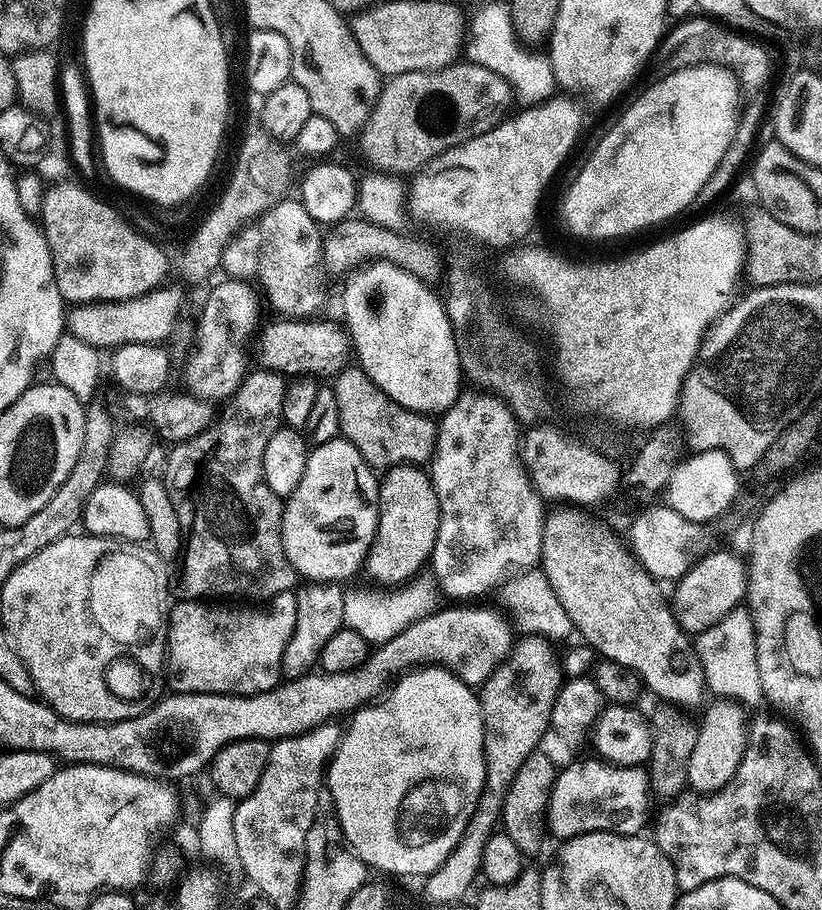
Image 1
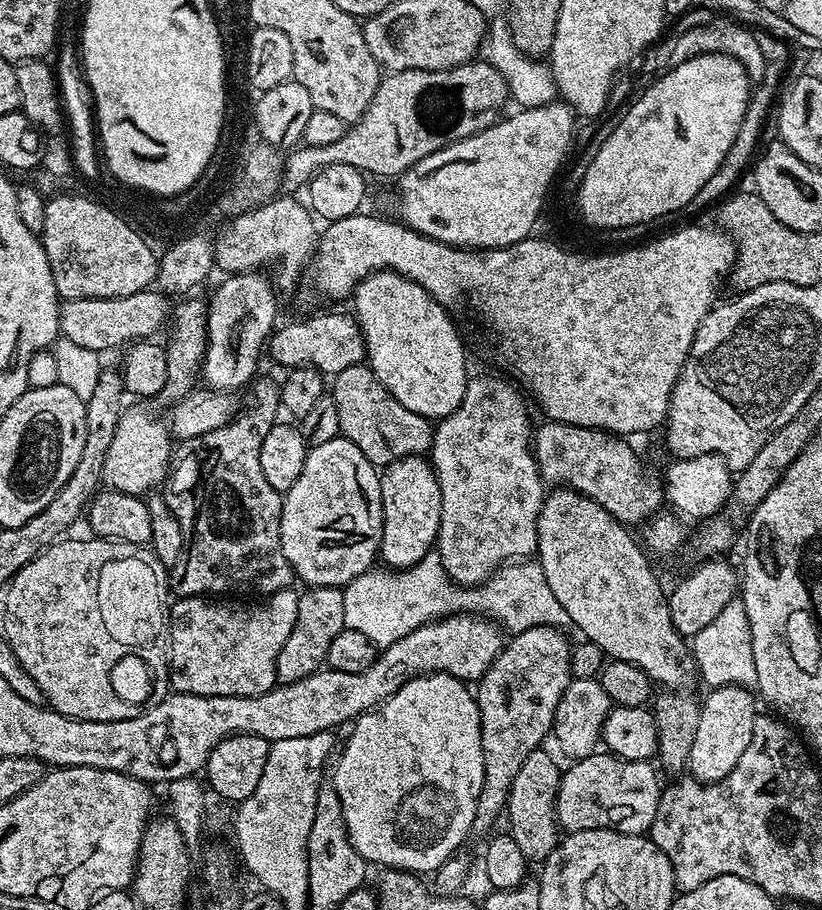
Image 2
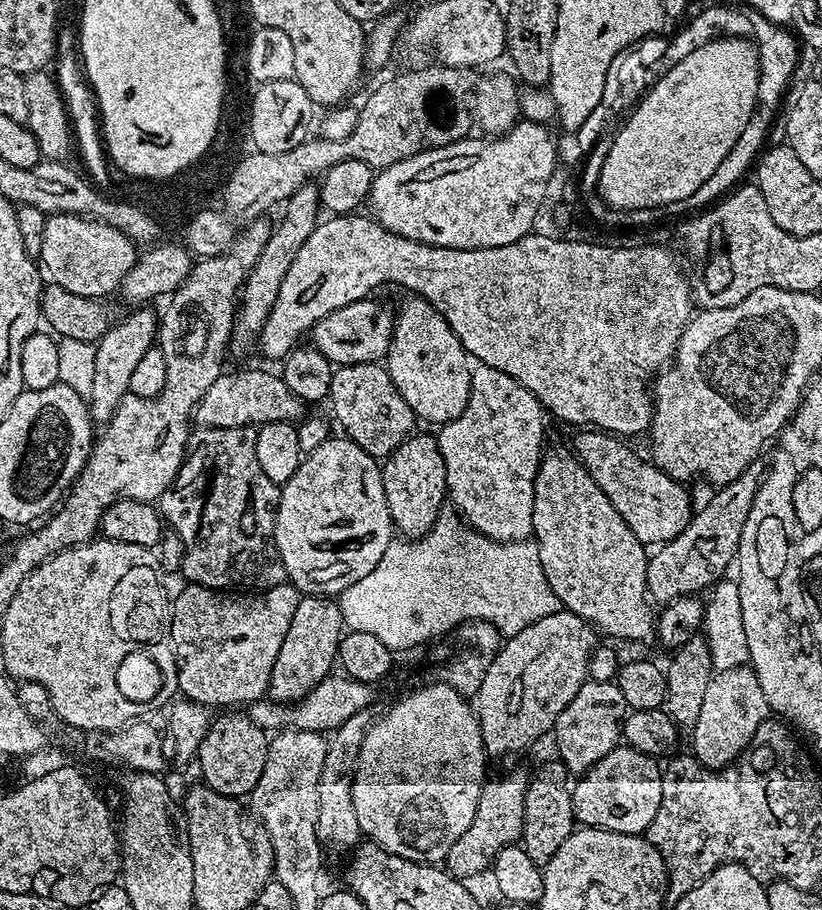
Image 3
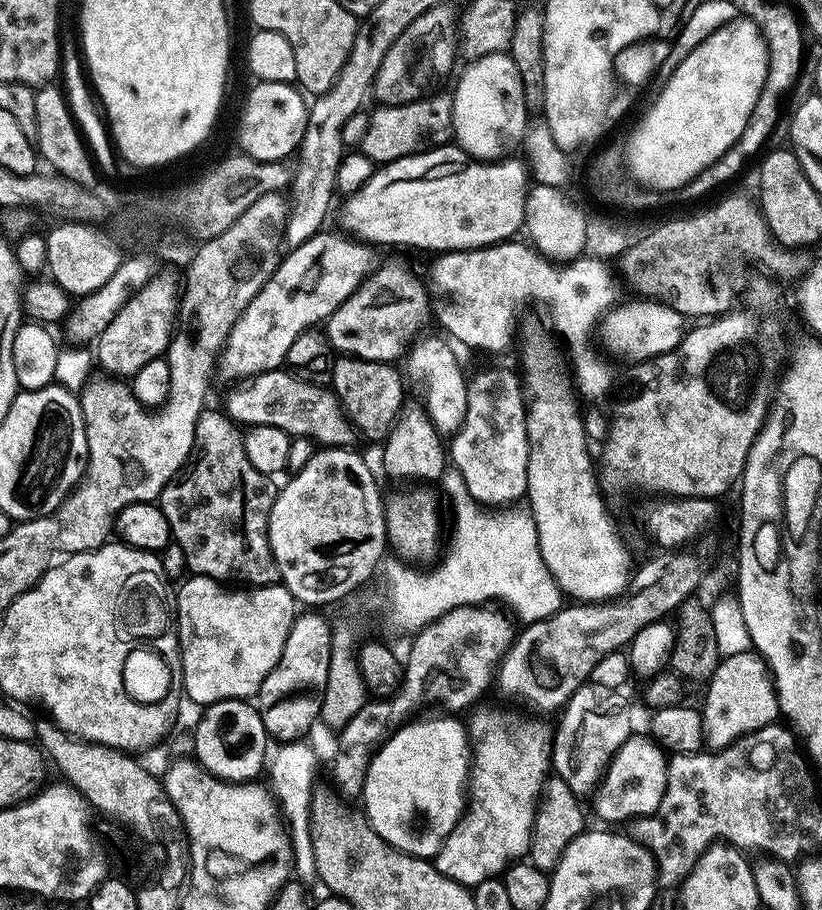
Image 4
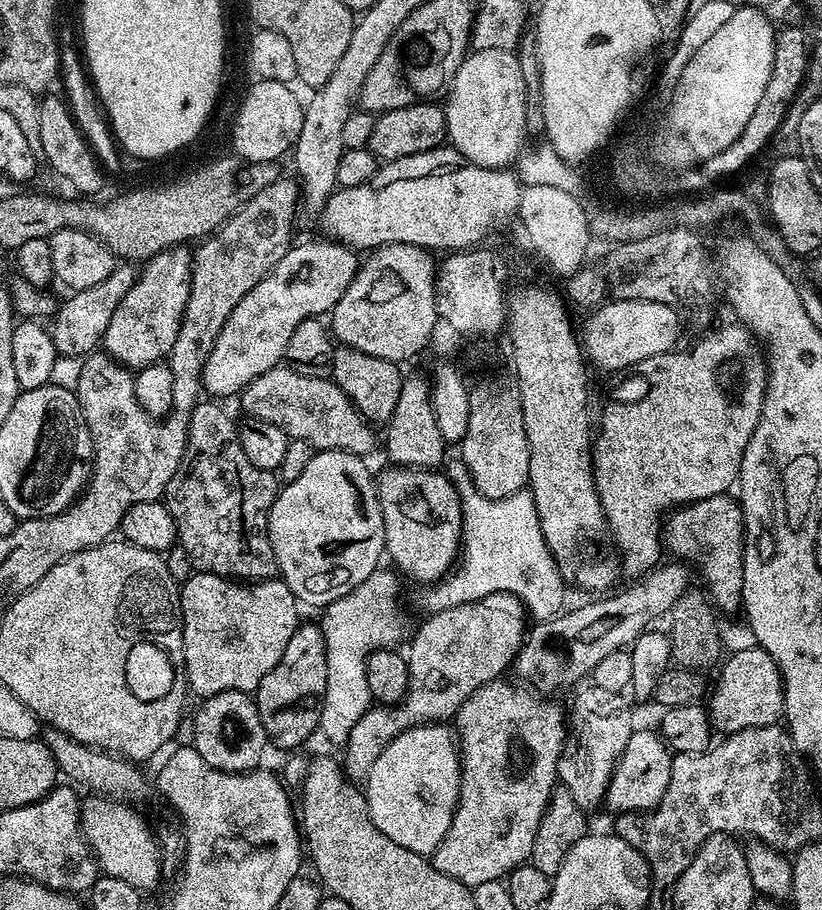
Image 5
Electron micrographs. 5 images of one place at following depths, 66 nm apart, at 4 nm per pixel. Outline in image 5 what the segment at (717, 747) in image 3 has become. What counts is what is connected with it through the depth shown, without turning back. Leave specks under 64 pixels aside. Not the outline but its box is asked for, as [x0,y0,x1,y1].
[706,646,784,734]

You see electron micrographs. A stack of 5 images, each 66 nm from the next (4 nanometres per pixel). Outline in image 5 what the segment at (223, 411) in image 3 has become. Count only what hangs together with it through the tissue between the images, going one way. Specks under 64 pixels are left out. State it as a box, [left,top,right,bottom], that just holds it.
[239,366,376,458]

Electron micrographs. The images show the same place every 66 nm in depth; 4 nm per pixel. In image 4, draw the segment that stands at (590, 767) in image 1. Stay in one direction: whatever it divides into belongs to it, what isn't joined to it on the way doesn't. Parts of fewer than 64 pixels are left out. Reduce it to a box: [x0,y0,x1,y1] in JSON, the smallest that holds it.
[591,734,669,826]

